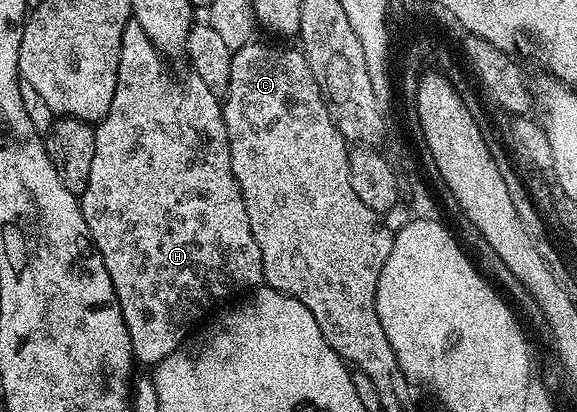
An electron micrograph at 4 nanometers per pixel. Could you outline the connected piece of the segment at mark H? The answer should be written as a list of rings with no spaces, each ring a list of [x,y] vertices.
[[[130,19],[121,34],[121,54],[117,62],[117,84],[113,90],[113,102],[102,120],[94,125],[95,145],[93,146],[93,166],[89,166],[89,182],[78,197],[79,208],[83,211],[85,222],[89,226],[91,243],[99,251],[105,270],[109,270],[109,278],[113,282],[115,299],[118,303],[125,326],[131,339],[131,354],[148,366],[160,364],[169,354],[173,354],[184,343],[188,335],[187,327],[206,310],[210,304],[223,300],[226,296],[238,297],[250,293],[264,283],[263,267],[261,266],[261,250],[257,250],[257,242],[253,238],[253,230],[249,226],[249,214],[245,214],[245,202],[241,198],[241,190],[235,181],[229,158],[229,138],[227,127],[223,121],[223,105],[220,99],[201,82],[194,74],[174,76],[167,69],[168,61],[156,52],[153,42],[141,30],[141,26]]]

